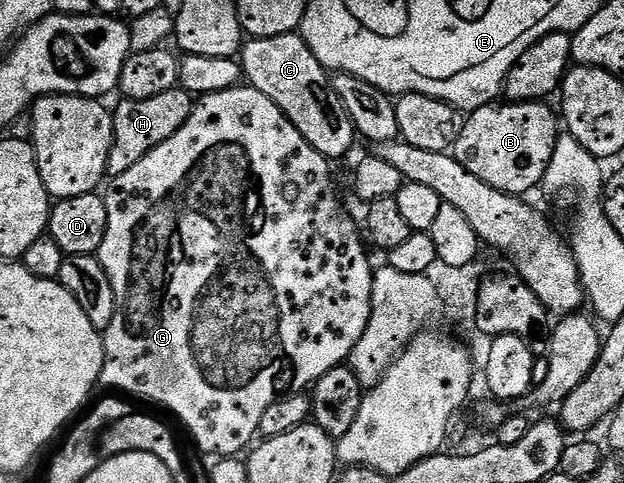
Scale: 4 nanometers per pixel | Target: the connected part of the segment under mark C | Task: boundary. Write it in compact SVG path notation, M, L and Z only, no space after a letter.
M302 34L251 38L241 51L241 65L244 79L273 100L301 136L327 159L343 157L357 142L355 126L344 102L337 96L328 71L309 52Z

